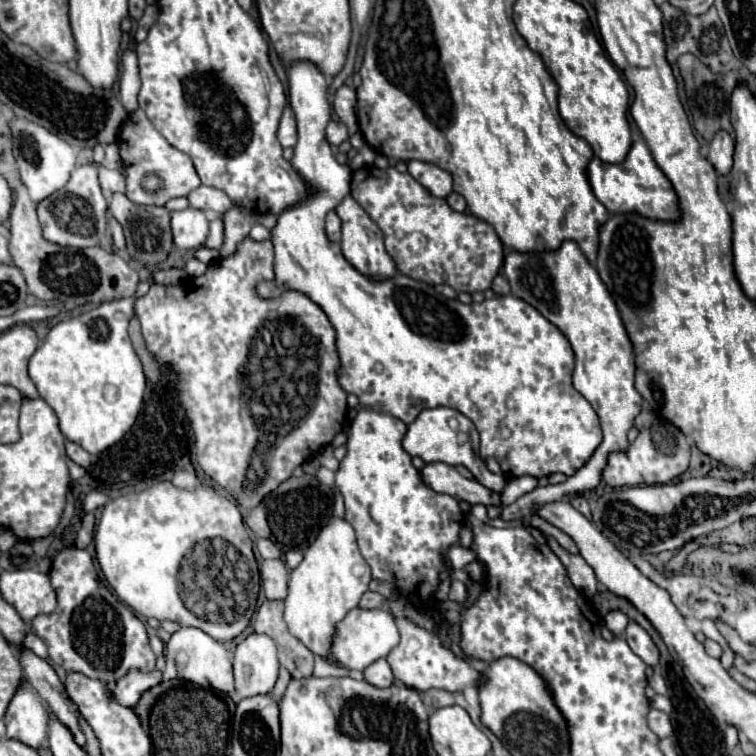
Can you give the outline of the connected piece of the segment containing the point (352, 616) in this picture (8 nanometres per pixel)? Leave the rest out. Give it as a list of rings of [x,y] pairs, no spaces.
[[[354,608],[334,628],[334,638],[332,638],[332,646],[328,650],[328,658],[338,662],[340,666],[344,666],[348,670],[360,670],[362,672],[362,670],[366,670],[366,666],[370,666],[378,658],[386,658],[386,654],[398,642],[400,642],[400,634],[398,634],[398,628],[394,624],[394,616],[388,610]]]

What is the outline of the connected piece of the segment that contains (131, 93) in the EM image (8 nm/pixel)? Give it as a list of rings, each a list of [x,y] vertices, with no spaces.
[[[126,50],[122,56],[120,100],[122,100],[122,106],[126,106],[128,114],[138,110],[138,90],[140,90],[140,78],[138,78],[136,54],[132,50]]]

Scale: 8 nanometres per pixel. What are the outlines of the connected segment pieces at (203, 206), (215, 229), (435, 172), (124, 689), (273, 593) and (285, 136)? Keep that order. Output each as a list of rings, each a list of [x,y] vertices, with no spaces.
[[[198,186],[196,190],[192,190],[188,194],[188,200],[190,200],[190,206],[192,208],[198,208],[198,210],[214,210],[218,214],[224,214],[232,202],[230,198],[218,190],[218,188],[212,188],[212,186]]]
[[[216,218],[216,220],[210,222],[210,232],[208,232],[208,238],[206,238],[204,246],[208,246],[208,248],[220,248],[222,240],[224,240],[224,226],[222,226],[222,220]]]
[[[410,160],[408,162],[408,172],[422,184],[426,186],[434,196],[446,198],[452,192],[452,174],[428,164],[428,162],[418,162],[418,160]]]
[[[156,668],[150,670],[150,674],[142,674],[142,670],[130,670],[130,674],[126,674],[116,682],[114,696],[124,706],[136,706],[140,696],[152,686],[158,686],[160,682],[162,682],[162,672]]]
[[[264,560],[260,564],[262,588],[268,600],[284,600],[286,598],[286,582],[288,582],[288,568],[282,560]]]
[[[288,106],[284,108],[284,114],[278,124],[278,142],[282,144],[282,148],[290,148],[296,144],[296,120],[294,112]]]

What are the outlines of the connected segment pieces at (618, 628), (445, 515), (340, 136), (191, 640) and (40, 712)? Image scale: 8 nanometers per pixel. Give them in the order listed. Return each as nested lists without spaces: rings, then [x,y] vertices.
[[[610,612],[604,616],[604,624],[614,636],[622,636],[622,632],[628,626],[628,618],[622,612]]]
[[[358,408],[358,414],[350,426],[346,442],[346,458],[340,462],[336,472],[336,488],[344,496],[346,520],[354,526],[360,552],[372,570],[374,580],[384,580],[394,584],[400,594],[418,610],[424,608],[428,614],[440,614],[434,604],[434,596],[440,588],[440,572],[446,570],[448,548],[458,544],[460,528],[464,524],[458,500],[448,494],[438,494],[430,490],[422,480],[420,472],[412,466],[410,454],[402,448],[402,436],[406,434],[406,424],[392,414],[380,414],[370,408]]]
[[[330,122],[328,126],[326,126],[326,138],[328,138],[328,142],[332,144],[332,146],[338,146],[338,144],[342,144],[344,140],[348,140],[348,130],[346,130],[346,126],[342,124],[342,122]]]
[[[182,626],[180,630],[176,630],[166,642],[164,658],[166,658],[166,670],[164,670],[166,680],[182,678],[182,680],[196,682],[200,686],[212,686],[228,696],[234,696],[234,676],[232,676],[230,652],[226,650],[222,642],[210,638],[204,630],[198,630],[192,626]]]
[[[24,684],[12,698],[4,722],[8,738],[18,738],[18,742],[30,748],[40,748],[46,740],[48,712],[28,684]]]

